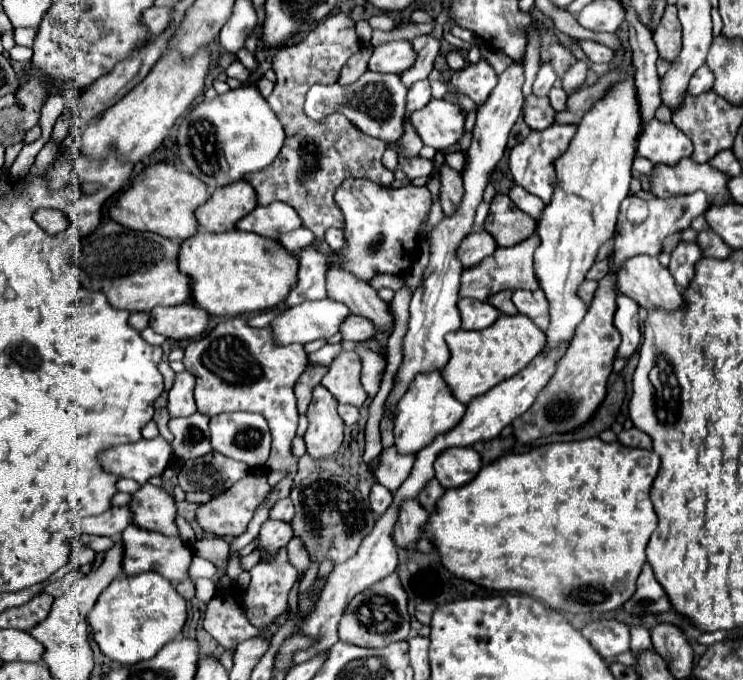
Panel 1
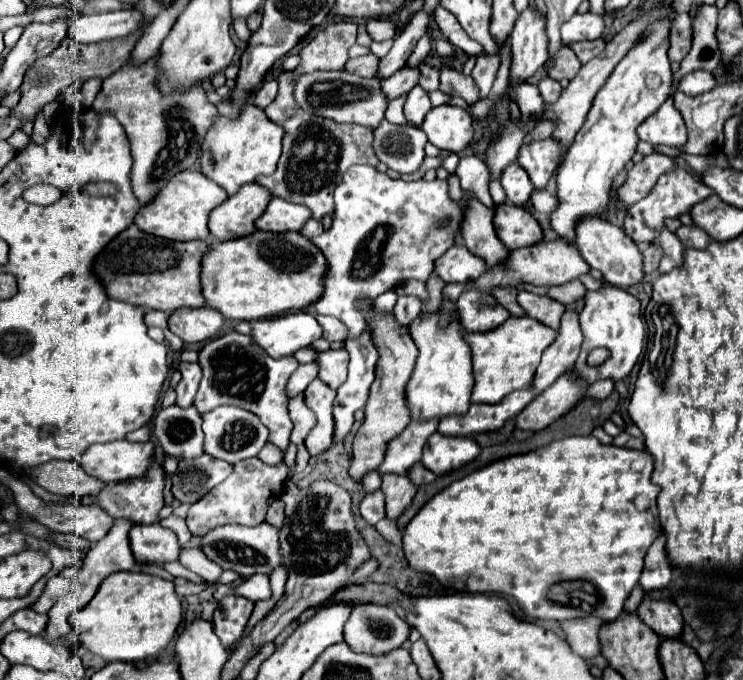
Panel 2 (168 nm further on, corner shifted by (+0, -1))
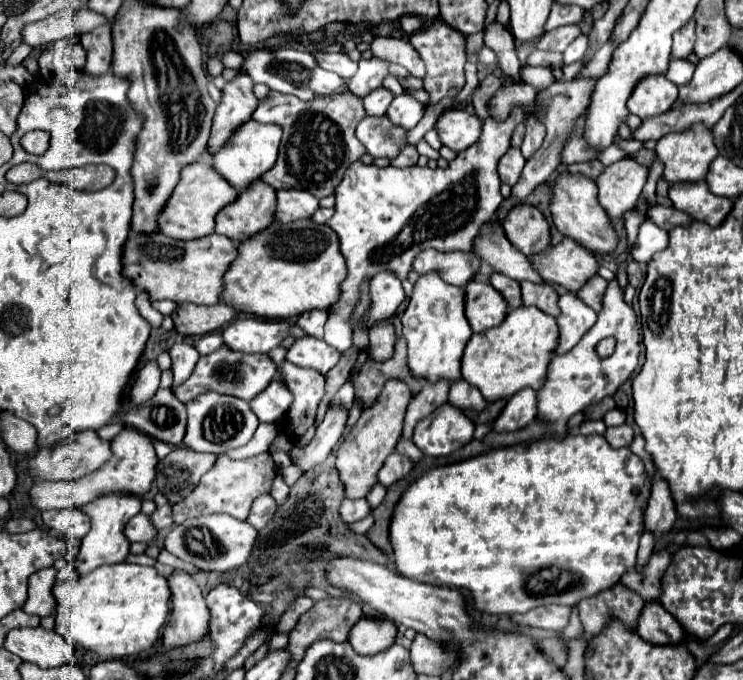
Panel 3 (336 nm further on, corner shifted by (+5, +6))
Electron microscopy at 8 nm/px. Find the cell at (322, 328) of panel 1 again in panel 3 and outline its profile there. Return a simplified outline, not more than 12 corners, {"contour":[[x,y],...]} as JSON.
{"contour":[[244,317],[222,331],[228,349],[268,353],[288,337],[286,321]]}

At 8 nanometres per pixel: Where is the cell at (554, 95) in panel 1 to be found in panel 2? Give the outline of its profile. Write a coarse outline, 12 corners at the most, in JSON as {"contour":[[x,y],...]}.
{"contour":[[549,76],[539,82],[541,96],[547,104],[557,102],[561,84]]}

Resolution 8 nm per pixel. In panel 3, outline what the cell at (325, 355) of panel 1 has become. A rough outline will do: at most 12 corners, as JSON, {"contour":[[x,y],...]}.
{"contour":[[278,377],[250,401],[260,423],[278,423],[290,391]]}

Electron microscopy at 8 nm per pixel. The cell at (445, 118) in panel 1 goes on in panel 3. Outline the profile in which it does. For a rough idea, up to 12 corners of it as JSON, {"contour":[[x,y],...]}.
{"contour":[[448,109],[436,129],[460,153],[478,141],[480,117]]}

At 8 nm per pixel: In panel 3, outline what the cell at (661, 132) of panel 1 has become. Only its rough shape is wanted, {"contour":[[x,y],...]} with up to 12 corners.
{"contour":[[664,75],[642,77],[628,109],[640,119],[666,113],[678,87]]}

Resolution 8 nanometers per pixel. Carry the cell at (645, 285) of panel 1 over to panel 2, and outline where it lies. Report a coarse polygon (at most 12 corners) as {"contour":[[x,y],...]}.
{"contour":[[583,220],[577,250],[611,286],[645,278],[643,254],[607,220]]}

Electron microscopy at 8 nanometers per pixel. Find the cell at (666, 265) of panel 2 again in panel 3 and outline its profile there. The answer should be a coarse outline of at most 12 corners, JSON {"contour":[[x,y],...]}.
{"contour":[[646,219],[638,229],[630,255],[648,263],[666,249],[668,233]]}

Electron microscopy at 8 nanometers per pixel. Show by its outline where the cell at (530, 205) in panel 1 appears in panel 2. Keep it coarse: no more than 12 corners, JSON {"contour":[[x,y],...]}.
{"contour":[[509,164],[501,176],[507,204],[527,206],[533,184],[519,168]]}

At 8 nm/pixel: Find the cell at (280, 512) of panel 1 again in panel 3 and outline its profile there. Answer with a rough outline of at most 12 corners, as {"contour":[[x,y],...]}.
{"contour":[[270,495],[252,503],[246,523],[262,529],[276,511]]}

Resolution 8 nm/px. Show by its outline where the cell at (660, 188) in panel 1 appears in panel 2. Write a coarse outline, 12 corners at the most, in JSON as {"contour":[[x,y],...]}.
{"contour":[[661,152],[645,156],[629,170],[617,192],[629,208],[651,192],[663,174],[677,168]]}

